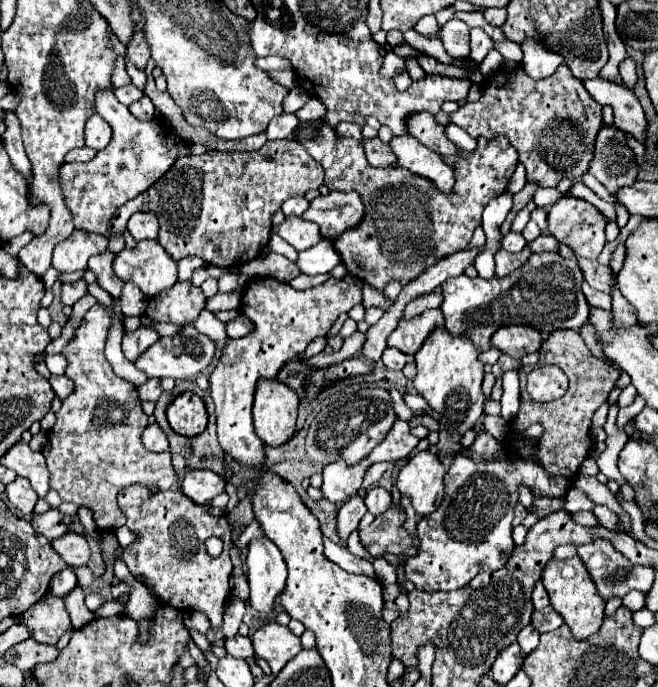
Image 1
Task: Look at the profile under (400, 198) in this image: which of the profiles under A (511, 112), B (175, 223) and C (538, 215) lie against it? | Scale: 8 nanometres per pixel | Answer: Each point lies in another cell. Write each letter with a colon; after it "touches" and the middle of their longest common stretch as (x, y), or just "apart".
A: touches (506, 139)
B: touches (312, 157)
C: apart

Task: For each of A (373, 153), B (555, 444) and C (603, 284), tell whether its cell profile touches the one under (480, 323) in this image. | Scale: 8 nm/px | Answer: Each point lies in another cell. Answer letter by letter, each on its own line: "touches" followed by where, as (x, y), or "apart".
A: apart
B: touches (561, 329)
C: touches (579, 268)

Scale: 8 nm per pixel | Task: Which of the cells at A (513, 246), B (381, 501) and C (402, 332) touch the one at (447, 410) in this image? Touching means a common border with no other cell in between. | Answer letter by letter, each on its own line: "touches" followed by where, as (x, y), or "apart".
A: apart
B: apart
C: touches (427, 337)

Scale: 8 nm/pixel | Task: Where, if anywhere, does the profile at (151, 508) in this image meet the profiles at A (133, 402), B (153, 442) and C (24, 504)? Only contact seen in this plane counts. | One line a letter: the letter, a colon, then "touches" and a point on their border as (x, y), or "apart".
A: touches (119, 492)
B: apart
C: apart

